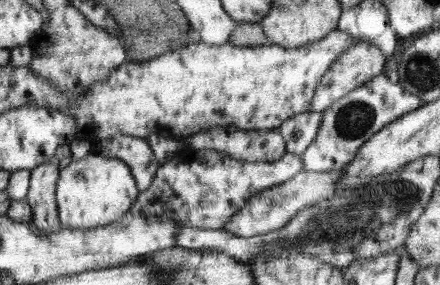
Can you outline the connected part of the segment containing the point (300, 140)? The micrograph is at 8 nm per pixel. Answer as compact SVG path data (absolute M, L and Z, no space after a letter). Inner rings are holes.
M309 110L285 120L278 129L287 144L287 152L301 155L316 138L322 119L323 113Z

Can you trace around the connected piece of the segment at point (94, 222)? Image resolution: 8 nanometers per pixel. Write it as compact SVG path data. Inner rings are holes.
M94 153L73 159L57 180L57 204L63 227L94 229L120 221L136 202L141 190L124 160Z

